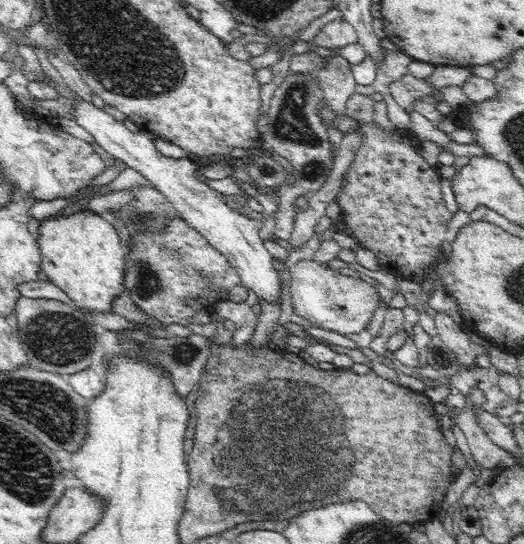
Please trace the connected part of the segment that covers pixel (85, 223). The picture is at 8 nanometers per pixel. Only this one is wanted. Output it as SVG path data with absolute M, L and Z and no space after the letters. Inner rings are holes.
M95 212L50 216L39 228L41 270L74 301L84 313L111 312L114 299L126 293L123 277L127 250L108 216Z

